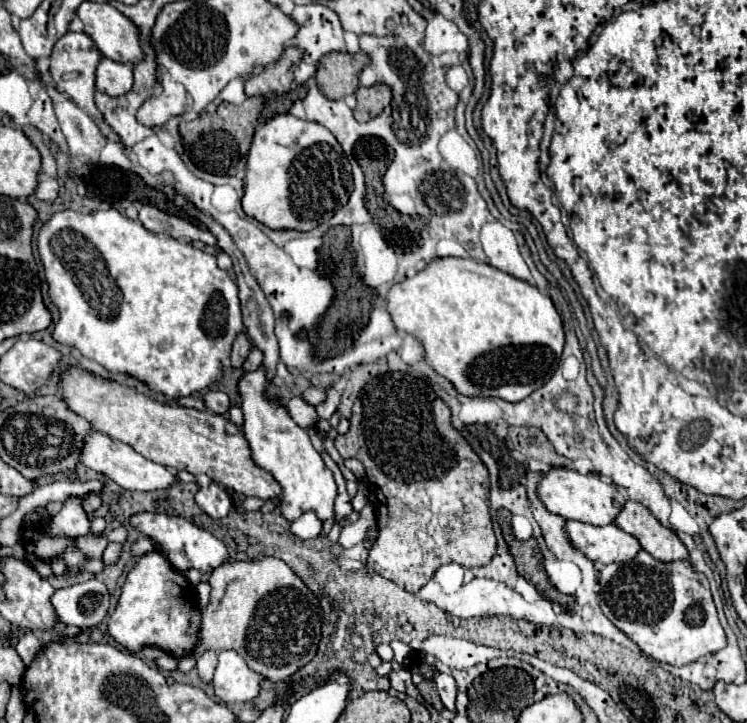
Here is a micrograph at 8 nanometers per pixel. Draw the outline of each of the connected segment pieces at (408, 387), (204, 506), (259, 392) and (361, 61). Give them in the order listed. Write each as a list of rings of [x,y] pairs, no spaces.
[[[389,372],[373,378],[359,392],[353,406],[351,428],[335,440],[343,460],[357,458],[365,464],[367,482],[377,496],[377,542],[369,550],[367,568],[415,594],[441,564],[457,562],[463,568],[485,566],[495,554],[495,534],[489,516],[489,474],[481,458],[451,426],[451,410],[421,380]]]
[[[211,484],[209,488],[201,488],[195,496],[195,502],[213,520],[225,518],[233,506],[227,490],[223,486],[217,486],[217,484]]]
[[[263,366],[255,372],[245,374],[239,382],[239,392],[243,396],[241,410],[245,414],[243,434],[245,434],[245,440],[249,442],[249,448],[251,448],[251,460],[259,468],[267,470],[281,486],[281,498],[279,498],[281,516],[287,522],[293,522],[301,514],[311,510],[311,512],[315,512],[315,516],[321,522],[327,522],[333,518],[333,520],[337,520],[339,526],[351,524],[353,516],[349,516],[345,520],[335,518],[333,504],[337,498],[337,484],[333,480],[331,470],[323,464],[321,454],[313,448],[307,432],[289,418],[285,408],[281,408],[277,402],[267,398],[265,384],[267,384],[267,378],[265,378]]]
[[[335,52],[319,60],[315,80],[323,96],[329,100],[341,100],[359,88],[359,72],[369,62],[365,54]]]

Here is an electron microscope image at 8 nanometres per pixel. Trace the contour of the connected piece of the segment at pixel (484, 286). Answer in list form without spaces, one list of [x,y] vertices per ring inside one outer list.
[[[439,258],[429,262],[413,278],[393,284],[387,292],[387,312],[399,332],[411,334],[421,342],[425,362],[437,374],[447,378],[459,394],[469,398],[481,396],[521,402],[553,376],[565,344],[561,316],[547,294],[511,274],[471,258]]]

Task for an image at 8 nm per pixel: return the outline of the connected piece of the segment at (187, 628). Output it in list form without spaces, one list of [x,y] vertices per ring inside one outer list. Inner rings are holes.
[[[147,552],[125,580],[119,604],[109,618],[109,634],[129,652],[139,652],[143,646],[157,646],[167,654],[181,658],[195,648],[199,614],[195,588],[187,578],[159,552]]]

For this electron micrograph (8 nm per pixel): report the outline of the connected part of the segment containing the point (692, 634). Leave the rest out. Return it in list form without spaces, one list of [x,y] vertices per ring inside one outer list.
[[[641,550],[633,560],[625,564],[607,564],[599,572],[599,606],[601,612],[623,632],[627,634],[645,656],[665,662],[671,666],[683,666],[689,662],[695,662],[701,656],[713,654],[721,648],[725,648],[727,638],[719,624],[717,610],[711,598],[709,582],[705,574],[699,574],[691,568],[687,560],[683,562],[659,562],[645,550]]]

